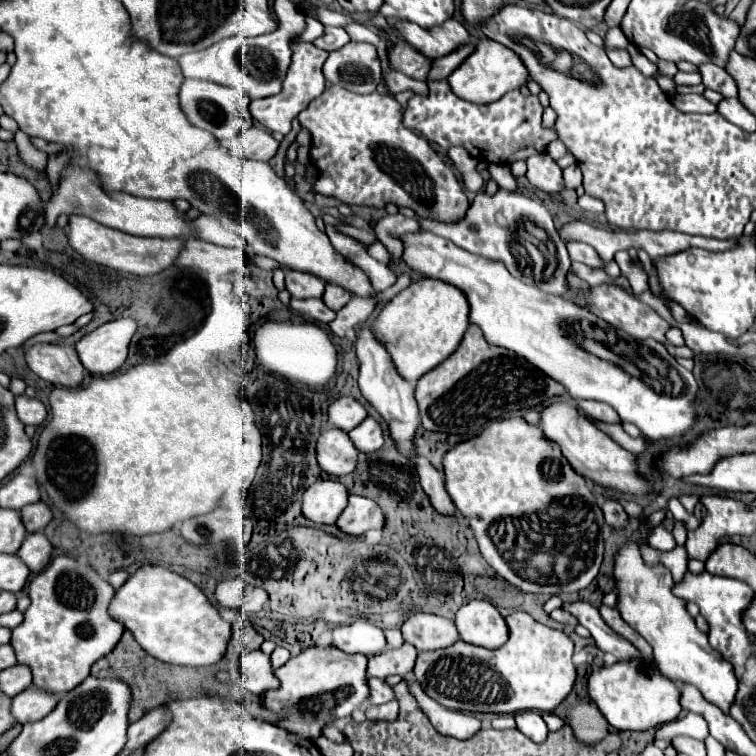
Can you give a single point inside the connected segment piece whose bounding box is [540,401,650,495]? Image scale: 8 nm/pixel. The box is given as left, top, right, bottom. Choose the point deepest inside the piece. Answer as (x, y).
(589, 450)

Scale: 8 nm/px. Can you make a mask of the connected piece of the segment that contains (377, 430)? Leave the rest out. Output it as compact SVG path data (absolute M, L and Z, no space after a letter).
M366 417L356 429L352 429L350 437L352 437L352 443L356 445L356 449L360 449L362 455L370 455L370 453L378 451L384 443L382 427L370 417Z

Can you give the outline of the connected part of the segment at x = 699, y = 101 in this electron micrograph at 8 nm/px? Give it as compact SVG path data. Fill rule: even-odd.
M676 95L672 97L672 105L682 109L682 113L714 113L716 105L706 101L702 95Z

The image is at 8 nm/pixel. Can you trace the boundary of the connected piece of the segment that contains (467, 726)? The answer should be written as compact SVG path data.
M404 679L404 681L408 685L412 697L416 697L420 709L424 709L426 717L432 721L432 725L438 733L444 733L446 737L454 737L454 739L468 739L482 727L474 715L446 709L446 707L438 705L434 699L428 699L418 681L412 681L412 679Z

